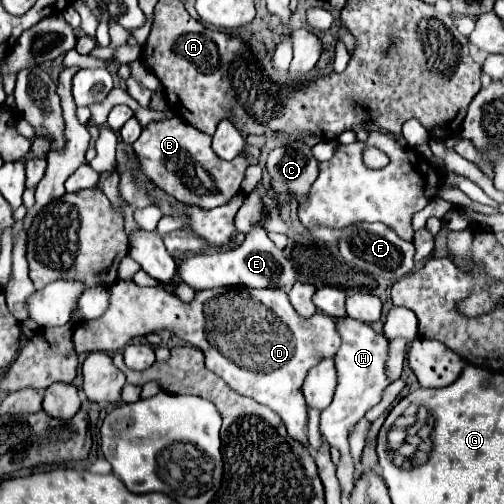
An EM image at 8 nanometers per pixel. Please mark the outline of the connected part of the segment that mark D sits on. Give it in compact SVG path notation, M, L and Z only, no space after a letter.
M117 280L112 285L110 294L110 308L96 320L80 322L74 328L72 344L78 354L82 352L118 352L126 348L134 338L146 336L150 332L168 330L180 340L200 348L206 356L206 368L210 372L216 372L232 390L236 390L242 396L250 396L260 404L270 406L288 428L288 434L308 446L306 438L306 400L302 396L302 382L306 378L306 372L320 362L322 358L334 356L340 346L340 334L336 334L334 320L326 314L314 314L312 318L302 318L296 314L292 304L288 302L288 296L284 290L276 288L246 288L246 286L224 286L214 290L196 292L192 302L182 302L180 298L174 298L174 294L167 292L162 286L140 287L134 282Z

